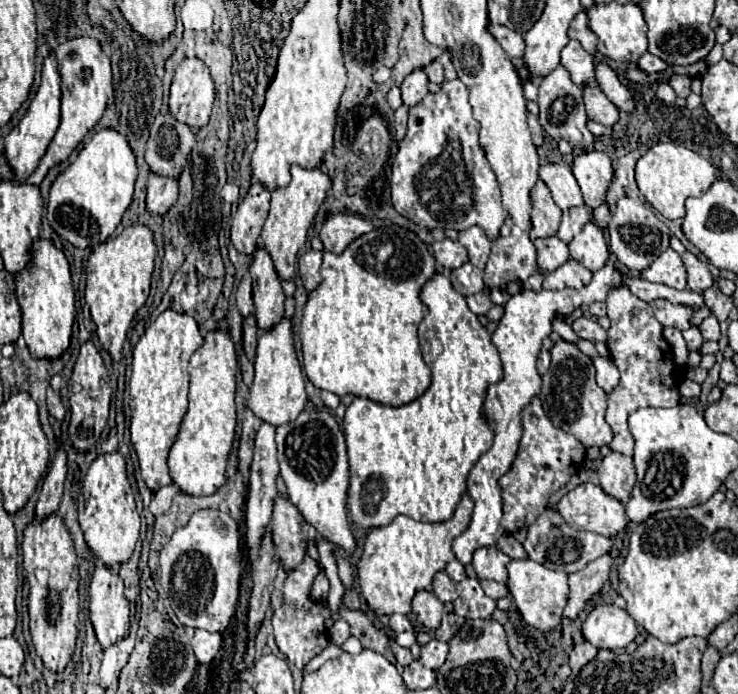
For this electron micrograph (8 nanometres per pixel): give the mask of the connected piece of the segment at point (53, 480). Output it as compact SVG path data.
M57 449L53 465L51 465L51 469L49 469L49 473L47 473L47 477L43 481L39 501L37 501L37 507L35 507L35 519L37 521L57 513L59 501L63 497L65 475L67 475L67 459L65 459L63 449Z

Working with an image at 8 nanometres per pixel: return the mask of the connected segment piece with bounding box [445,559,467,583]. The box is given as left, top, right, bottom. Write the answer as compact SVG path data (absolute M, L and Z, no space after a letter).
M453 559L453 561L447 565L447 569L445 569L445 571L447 571L447 575L449 575L455 583L459 583L461 579L465 579L465 577L467 577L467 575L465 575L465 567L463 567L457 559Z

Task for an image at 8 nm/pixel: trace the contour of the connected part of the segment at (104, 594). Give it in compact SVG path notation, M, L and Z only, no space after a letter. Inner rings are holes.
M99 565L91 577L89 585L89 615L97 635L97 641L103 649L113 643L119 643L129 635L129 601L123 595L123 581L115 569Z

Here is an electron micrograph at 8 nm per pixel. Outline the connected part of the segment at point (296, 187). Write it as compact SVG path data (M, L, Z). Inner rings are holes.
M293 165L291 183L287 187L277 187L271 193L271 209L269 209L267 221L263 225L259 243L269 251L271 259L275 263L275 269L283 281L295 277L297 253L305 245L307 231L309 231L329 187L331 187L331 177L327 175L327 171L323 171L323 167L307 169L307 167Z

